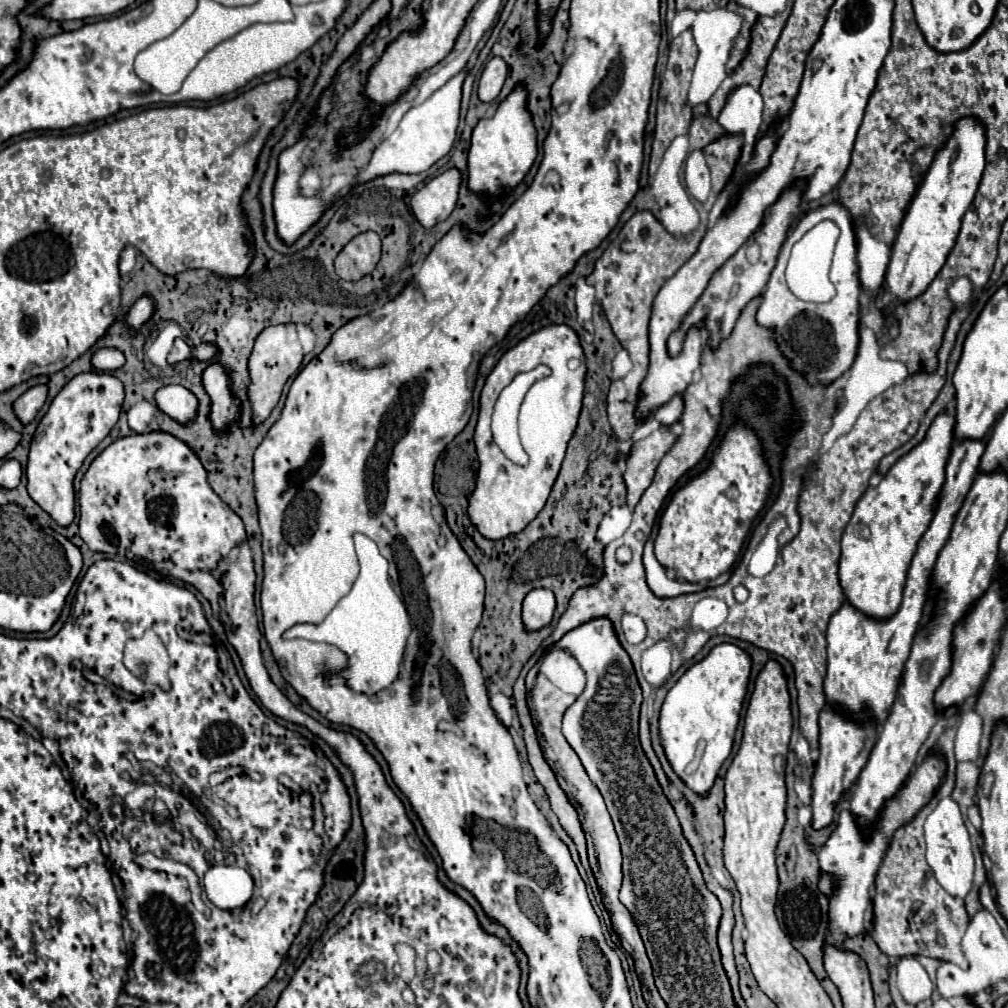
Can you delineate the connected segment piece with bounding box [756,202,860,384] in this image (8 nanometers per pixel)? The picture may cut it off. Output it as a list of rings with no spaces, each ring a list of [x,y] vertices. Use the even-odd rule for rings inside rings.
[[[830,202],[826,206],[818,206],[816,210],[808,210],[806,216],[800,220],[796,230],[784,240],[776,266],[770,274],[770,280],[764,288],[764,300],[758,310],[758,324],[768,326],[776,332],[776,342],[780,344],[780,350],[786,358],[792,360],[794,368],[798,372],[804,372],[808,376],[810,384],[830,384],[836,378],[840,378],[854,362],[858,354],[858,320],[860,320],[860,280],[858,280],[858,262],[856,262],[856,236],[852,230],[852,220],[850,214],[846,212],[844,206],[838,202]],[[830,218],[840,228],[840,238],[836,242],[836,258],[830,270],[832,284],[836,288],[836,296],[830,302],[824,304],[812,304],[812,302],[802,302],[796,298],[790,288],[786,286],[784,280],[784,270],[790,258],[790,250],[798,238],[806,230],[812,230],[818,222],[824,222]]]

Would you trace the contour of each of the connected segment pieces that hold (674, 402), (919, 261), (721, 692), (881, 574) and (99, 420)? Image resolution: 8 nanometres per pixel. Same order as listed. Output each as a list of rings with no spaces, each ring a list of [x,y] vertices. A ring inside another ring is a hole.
[[[674,396],[670,402],[666,402],[664,406],[660,406],[658,412],[654,412],[654,418],[658,418],[660,424],[670,426],[670,424],[678,422],[678,418],[682,416],[682,410],[684,410],[682,396]]]
[[[962,118],[956,122],[956,130],[952,132],[948,144],[936,152],[936,158],[930,170],[926,172],[926,178],[918,194],[914,196],[900,226],[900,232],[894,240],[890,264],[884,278],[884,292],[880,296],[882,310],[892,312],[892,300],[902,304],[920,296],[944,266],[956,242],[962,216],[972,204],[974,194],[978,190],[980,176],[984,170],[984,146],[984,126],[974,118]]]
[[[718,644],[708,652],[706,658],[692,664],[680,676],[680,680],[670,688],[670,692],[666,694],[666,700],[662,704],[662,710],[660,710],[660,738],[662,738],[664,752],[666,752],[672,768],[674,768],[674,772],[694,792],[698,792],[702,796],[712,788],[722,762],[732,752],[732,742],[734,742],[734,734],[736,734],[736,728],[738,728],[740,710],[742,710],[744,698],[746,698],[746,692],[748,692],[750,670],[752,670],[752,660],[750,660],[748,652],[744,652],[736,644]],[[688,766],[698,766],[698,768],[694,772],[688,772]]]
[[[942,412],[932,422],[926,438],[914,446],[910,454],[904,454],[888,474],[882,476],[882,482],[876,488],[870,486],[864,492],[844,530],[840,584],[846,600],[872,618],[890,618],[902,602],[906,572],[918,540],[926,532],[934,514],[952,442],[954,418]]]
[[[78,374],[52,400],[48,412],[32,438],[26,478],[30,498],[46,510],[58,524],[70,524],[75,518],[74,478],[84,458],[108,436],[118,422],[125,398],[124,386],[112,374]]]

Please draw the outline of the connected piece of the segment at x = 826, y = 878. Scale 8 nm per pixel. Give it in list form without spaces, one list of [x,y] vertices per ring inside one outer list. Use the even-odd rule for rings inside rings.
[[[820,872],[818,888],[822,890],[822,894],[826,894],[826,898],[830,898],[830,896],[832,896],[832,892],[834,892],[834,880],[832,880],[832,876],[830,876],[830,874],[826,874],[826,872]]]

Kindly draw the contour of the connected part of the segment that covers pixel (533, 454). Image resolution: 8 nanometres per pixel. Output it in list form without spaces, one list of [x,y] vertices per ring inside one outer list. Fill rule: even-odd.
[[[558,324],[558,326],[546,326],[530,334],[518,346],[510,348],[486,378],[486,384],[480,394],[480,416],[474,432],[474,444],[480,468],[476,488],[470,496],[468,506],[470,520],[476,524],[476,528],[484,538],[500,540],[510,534],[516,534],[524,530],[544,508],[552,484],[558,476],[560,464],[564,460],[568,440],[576,430],[582,406],[584,374],[586,374],[586,356],[576,332],[566,324]],[[538,364],[546,364],[551,370],[551,375],[536,381],[528,390],[521,405],[518,417],[519,437],[530,462],[528,466],[518,466],[510,462],[492,440],[490,430],[494,410],[492,406],[502,388],[508,386],[508,382],[512,382],[516,374],[532,370]]]

